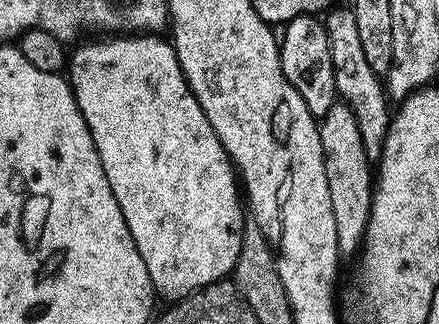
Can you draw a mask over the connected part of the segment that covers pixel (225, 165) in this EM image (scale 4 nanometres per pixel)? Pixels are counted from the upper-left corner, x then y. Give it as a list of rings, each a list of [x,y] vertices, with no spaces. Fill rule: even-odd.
[[[127,33],[122,37],[107,37],[104,43],[80,42],[76,51],[69,55],[69,82],[71,92],[75,94],[77,105],[85,117],[85,125],[89,125],[89,133],[93,137],[93,145],[101,157],[101,165],[105,169],[105,177],[109,181],[109,189],[113,189],[113,197],[117,197],[117,205],[121,205],[121,213],[125,217],[125,225],[129,225],[129,233],[133,233],[133,241],[137,253],[141,253],[141,261],[145,261],[145,269],[149,269],[151,284],[155,286],[155,294],[160,300],[174,301],[192,295],[197,289],[209,285],[218,279],[228,278],[237,265],[237,257],[241,257],[241,241],[245,226],[245,203],[241,198],[241,183],[231,158],[225,153],[217,133],[213,133],[213,125],[209,125],[209,117],[197,105],[197,97],[189,89],[183,76],[181,65],[177,61],[174,46],[166,38],[155,33]]]

